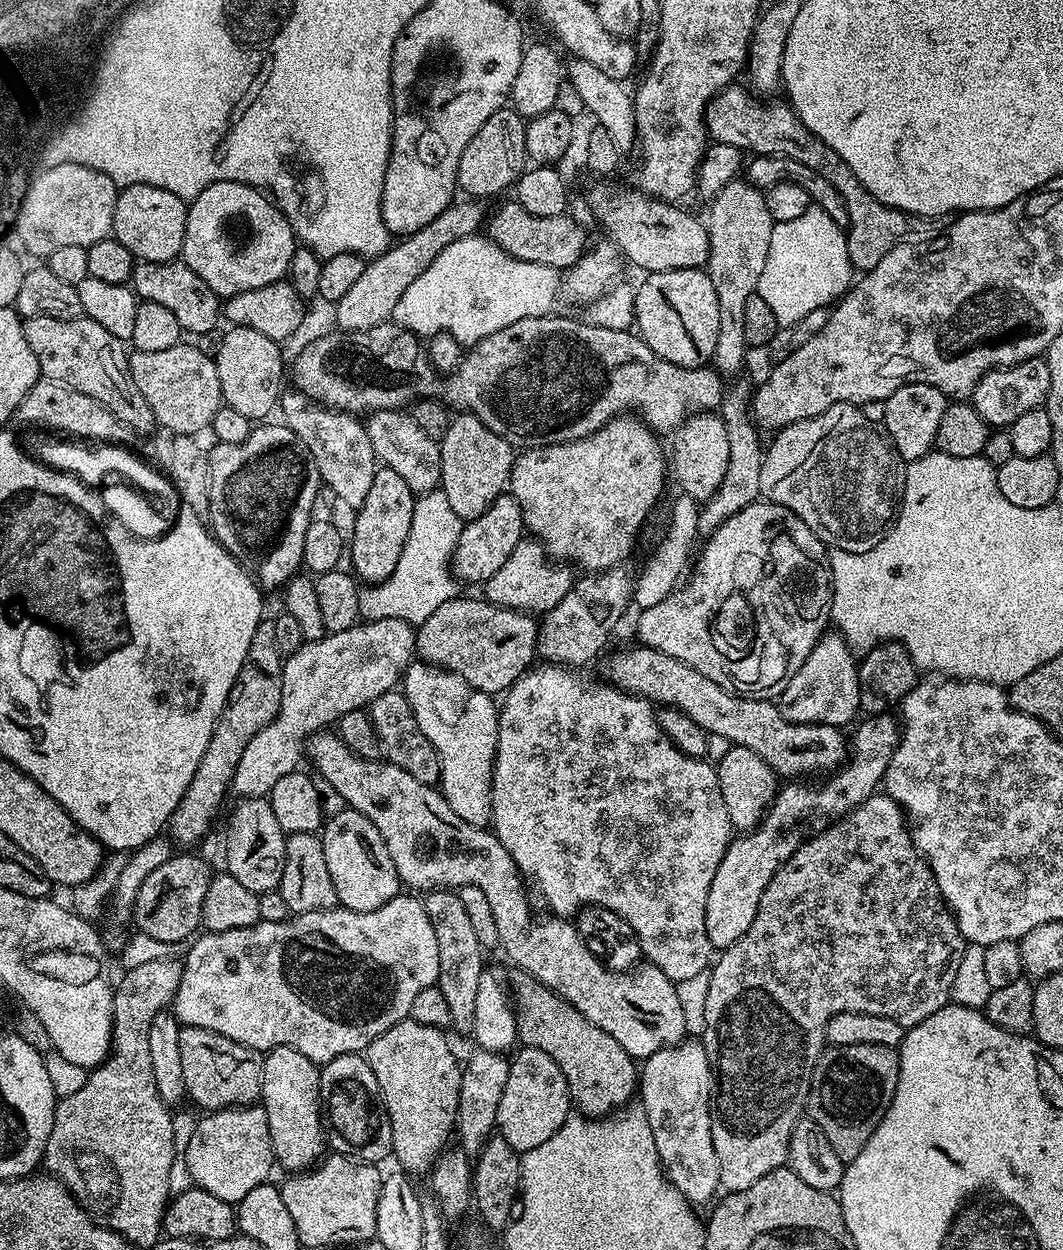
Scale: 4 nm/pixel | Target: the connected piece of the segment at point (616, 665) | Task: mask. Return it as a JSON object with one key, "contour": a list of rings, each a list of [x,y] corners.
{"contour":[[[635,647],[624,648],[609,658],[608,665],[604,668],[605,674],[608,675],[605,676],[607,683],[621,688],[623,692],[628,692],[631,696],[642,696],[653,705],[671,706],[684,712],[708,736],[721,736],[728,740],[729,745],[746,746],[748,750],[754,750],[754,754],[758,754],[764,762],[774,769],[777,777],[812,778],[815,772],[832,774],[845,763],[850,752],[850,744],[846,736],[840,733],[843,731],[837,725],[795,724],[780,713],[779,703],[772,700],[755,700],[749,696],[740,696],[736,692],[718,686],[718,682],[706,678],[706,674],[691,668],[681,657],[662,654],[662,650],[654,650],[653,648]]]}

